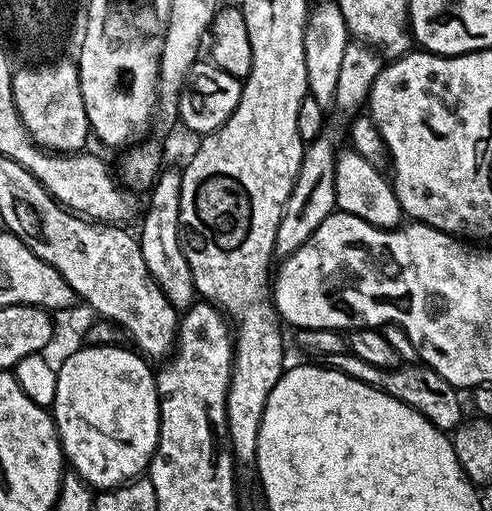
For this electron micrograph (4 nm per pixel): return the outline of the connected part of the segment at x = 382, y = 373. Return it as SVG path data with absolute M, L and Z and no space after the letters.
M349 352L342 354L326 354L322 357L323 364L338 371L345 372L364 384L384 391L388 396L410 405L422 413L436 428L452 431L463 422L464 413L460 405L457 388L450 385L436 370L421 363L406 363L398 368L382 369L380 366L369 365L366 361Z

